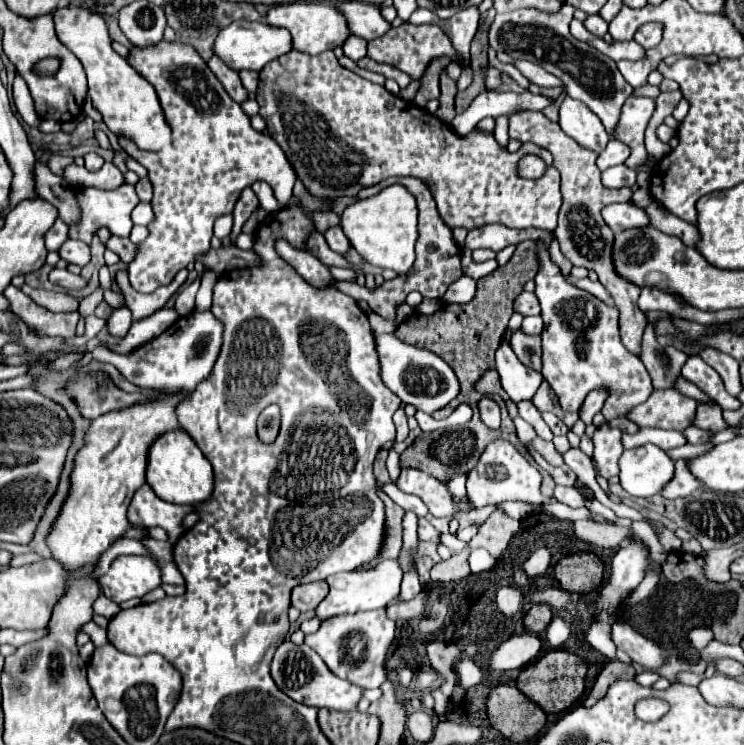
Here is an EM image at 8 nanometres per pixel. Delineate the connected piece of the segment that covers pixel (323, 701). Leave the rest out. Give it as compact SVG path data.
M288 638L276 648L276 654L274 654L274 660L270 666L270 674L276 682L276 686L284 694L288 694L292 700L296 700L300 704L314 706L314 708L330 708L330 710L338 710L338 712L354 710L362 696L362 690L358 686L334 676L312 648L308 648L306 644L296 646Z

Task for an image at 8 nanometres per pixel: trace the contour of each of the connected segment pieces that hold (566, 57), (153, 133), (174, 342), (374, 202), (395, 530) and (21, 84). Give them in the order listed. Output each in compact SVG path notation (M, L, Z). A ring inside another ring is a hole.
M564 4L558 14L544 14L538 10L516 10L506 16L496 16L492 26L488 28L488 44L492 46L488 50L488 62L496 68L498 59L495 50L498 50L498 52L510 54L512 58L522 58L522 60L540 64L546 72L558 76L566 84L566 92L572 98L578 98L580 102L584 102L602 120L608 134L614 134L620 120L622 104L634 90L622 78L614 60L600 54L592 46L576 40L568 32L572 14L574 14L574 8ZM492 52L496 54L496 58L492 56Z
M64 6L54 12L56 34L68 50L82 62L86 76L88 76L88 94L98 112L102 112L104 124L118 136L136 142L136 148L156 152L172 142L172 128L164 118L164 110L156 98L156 90L152 84L138 74L126 58L112 50L112 40L104 18L96 12L78 8L78 6Z
M192 312L184 318L178 318L164 334L152 342L140 346L130 354L114 354L108 348L94 348L92 354L100 362L114 364L120 374L142 390L158 394L180 394L180 390L192 392L198 382L208 378L218 350L222 344L222 324L214 318L212 312Z
M392 184L382 188L378 194L356 200L342 212L340 226L350 240L352 248L372 266L378 268L390 268L398 274L404 274L412 268L414 264L414 244L418 238L416 232L416 218L418 218L418 208L416 200L404 186Z
M378 490L378 498L382 498L382 502L386 504L386 524L384 524L384 542L380 548L380 556L356 570L370 570L372 566L376 566L376 562L382 562L384 558L398 558L398 552L402 548L402 518L404 518L404 510L394 504L382 490Z
M17 72L13 82L13 99L24 122L31 127L38 127L41 119L36 114L33 99L24 79Z

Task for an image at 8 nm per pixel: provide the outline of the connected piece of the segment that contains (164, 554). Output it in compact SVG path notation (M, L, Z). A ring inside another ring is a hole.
M154 538L142 540L144 546L158 558L158 560L172 560L172 544L170 542L156 542Z

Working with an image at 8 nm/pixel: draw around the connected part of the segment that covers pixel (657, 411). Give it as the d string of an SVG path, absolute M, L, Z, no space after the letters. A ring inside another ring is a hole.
M654 390L652 396L636 406L628 418L638 426L652 426L664 430L684 430L692 424L696 402L678 390ZM674 424L686 424L676 428Z

